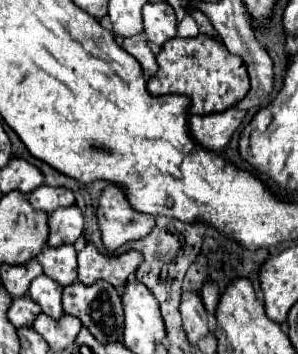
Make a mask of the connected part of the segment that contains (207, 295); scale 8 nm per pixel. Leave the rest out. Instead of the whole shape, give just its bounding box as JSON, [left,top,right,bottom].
[202,283,220,315]

